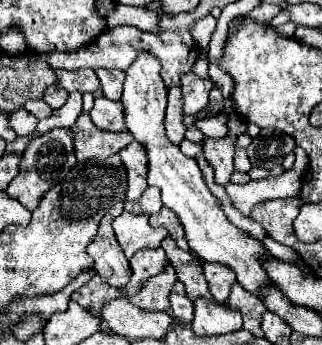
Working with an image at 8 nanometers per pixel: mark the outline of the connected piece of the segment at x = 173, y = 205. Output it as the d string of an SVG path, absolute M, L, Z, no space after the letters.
M140 52L140 56L130 64L126 70L126 82L124 82L124 94L122 94L126 124L132 136L146 146L148 154L148 184L158 186L162 190L162 202L166 208L174 210L184 226L186 240L190 244L190 250L202 260L202 262L216 262L230 266L236 272L238 284L252 292L260 294L262 286L272 284L268 280L268 274L264 270L264 246L262 242L254 240L252 236L238 230L234 224L228 222L224 212L218 206L218 200L210 194L202 172L194 158L188 158L180 152L178 146L174 146L166 132L164 132L164 112L166 112L166 86L160 78L160 62L148 54Z

